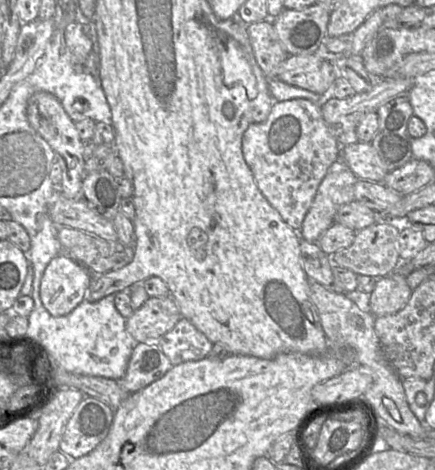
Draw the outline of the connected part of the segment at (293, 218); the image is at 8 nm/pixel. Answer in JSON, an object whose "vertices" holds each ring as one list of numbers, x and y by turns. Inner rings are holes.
{"vertices":[[307,99,274,102,265,121,252,123,242,137,242,153,263,196,283,221,300,231,319,184,330,166,341,156,341,146,324,121,321,106]]}

